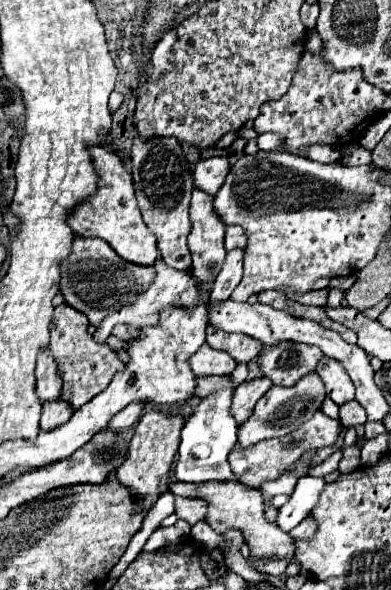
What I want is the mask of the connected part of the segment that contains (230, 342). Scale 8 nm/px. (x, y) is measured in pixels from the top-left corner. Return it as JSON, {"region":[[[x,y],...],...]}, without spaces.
{"region":[[[215,326],[207,328],[207,344],[229,352],[237,362],[253,360],[263,348],[263,344],[251,336],[229,334],[229,332],[223,332],[221,328],[215,328]]]}

